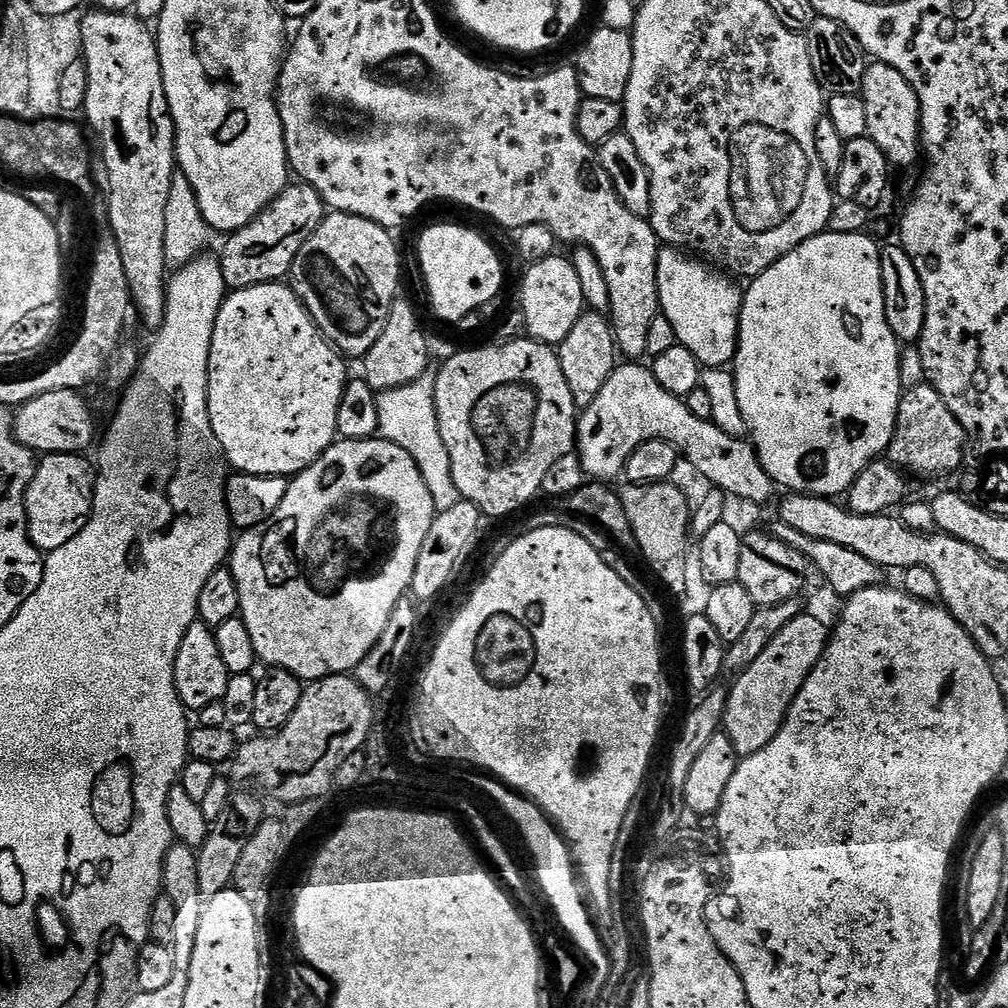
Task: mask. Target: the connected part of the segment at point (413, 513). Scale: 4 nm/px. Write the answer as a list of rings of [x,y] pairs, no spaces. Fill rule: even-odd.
[[[340,438],[332,443],[314,463],[306,466],[306,470],[296,473],[289,479],[288,489],[282,502],[278,502],[274,514],[270,514],[266,522],[253,528],[245,528],[235,537],[230,553],[230,567],[240,595],[238,615],[244,621],[246,630],[250,632],[250,642],[254,644],[257,661],[273,668],[284,668],[288,672],[293,672],[304,682],[320,680],[326,676],[337,676],[340,673],[351,673],[379,639],[381,632],[387,626],[391,612],[405,599],[418,562],[418,550],[422,550],[426,530],[430,530],[436,513],[432,495],[422,478],[420,467],[400,446],[383,438],[371,440]]]

